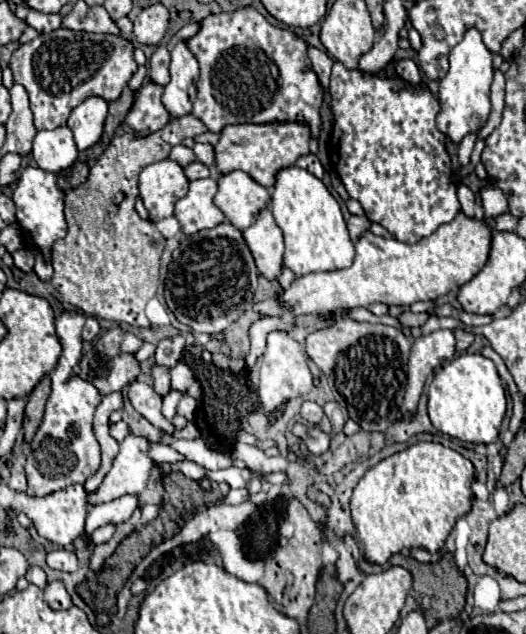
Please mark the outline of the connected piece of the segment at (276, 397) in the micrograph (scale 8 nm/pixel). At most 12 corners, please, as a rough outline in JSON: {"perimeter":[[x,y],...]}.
{"perimeter":[[272,331],[260,365],[260,411],[312,391],[298,341]]}

